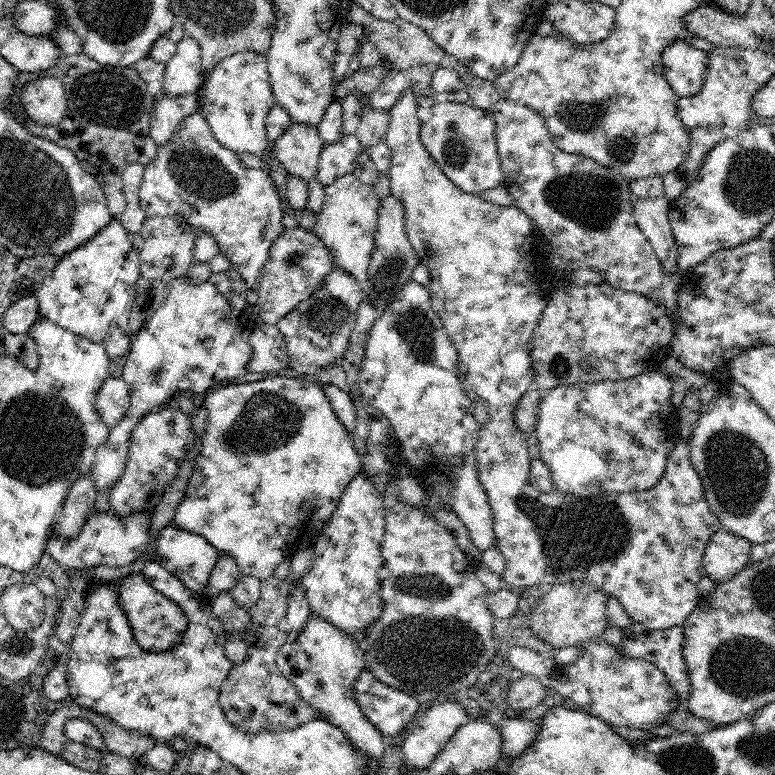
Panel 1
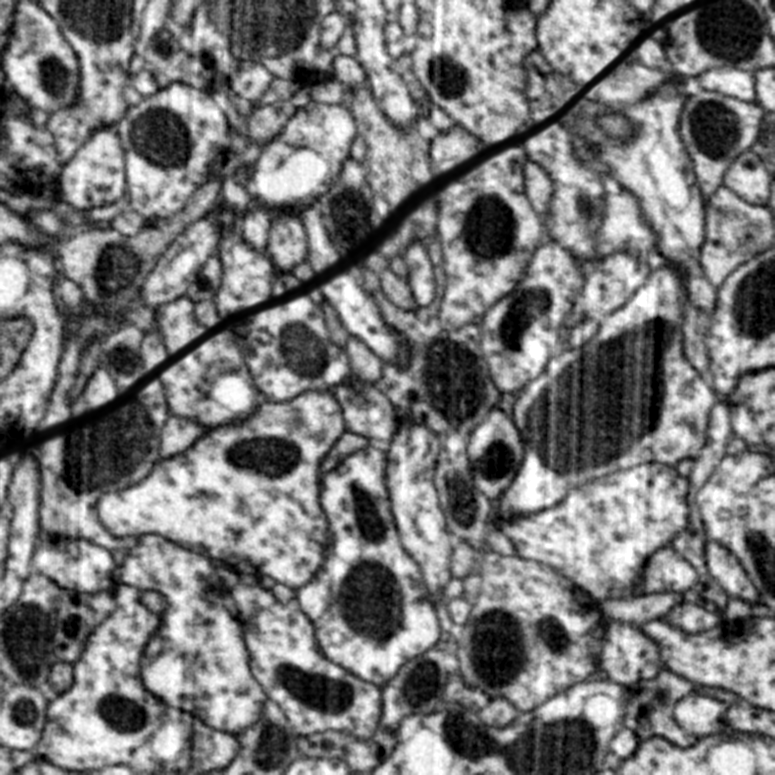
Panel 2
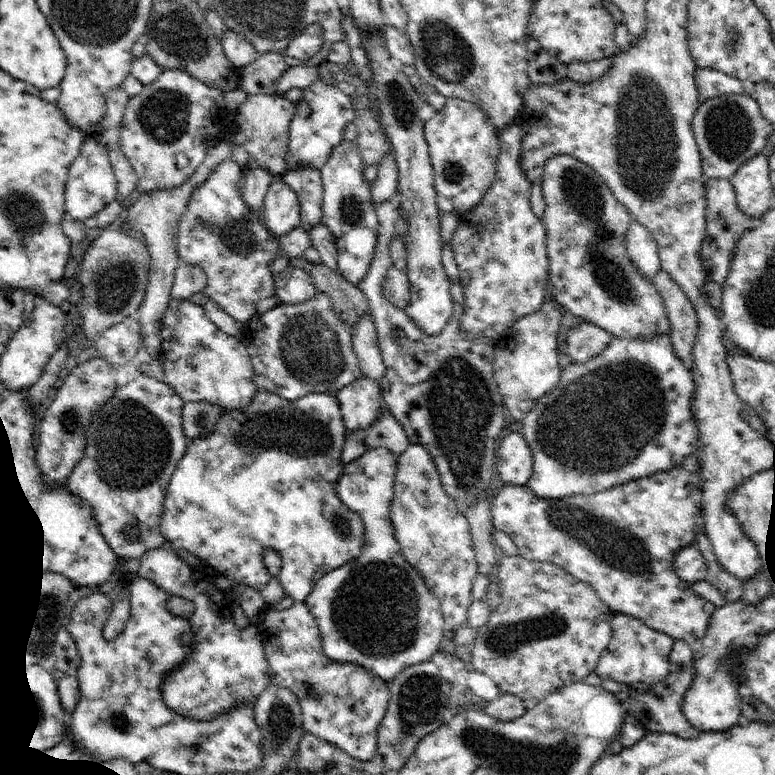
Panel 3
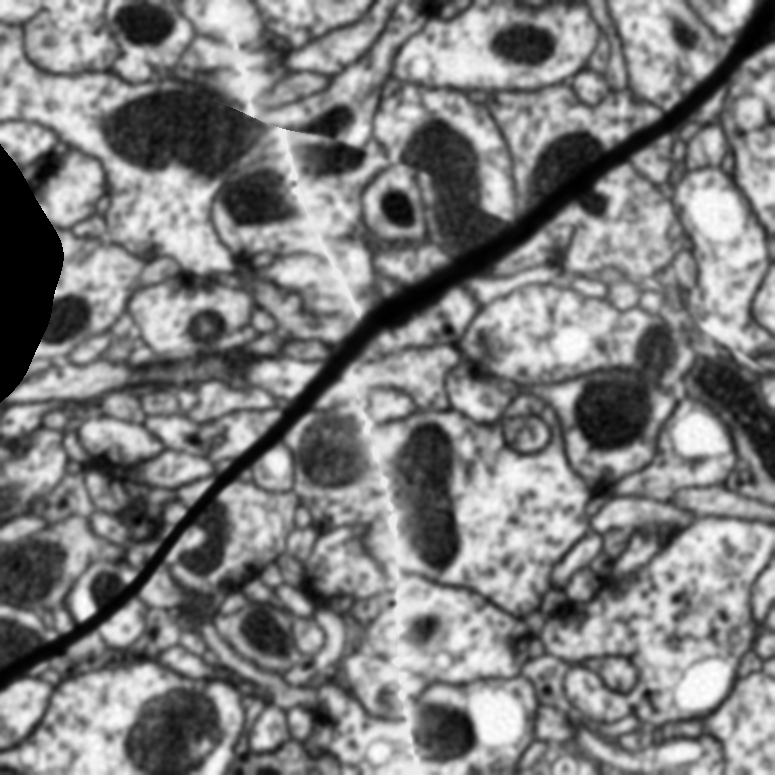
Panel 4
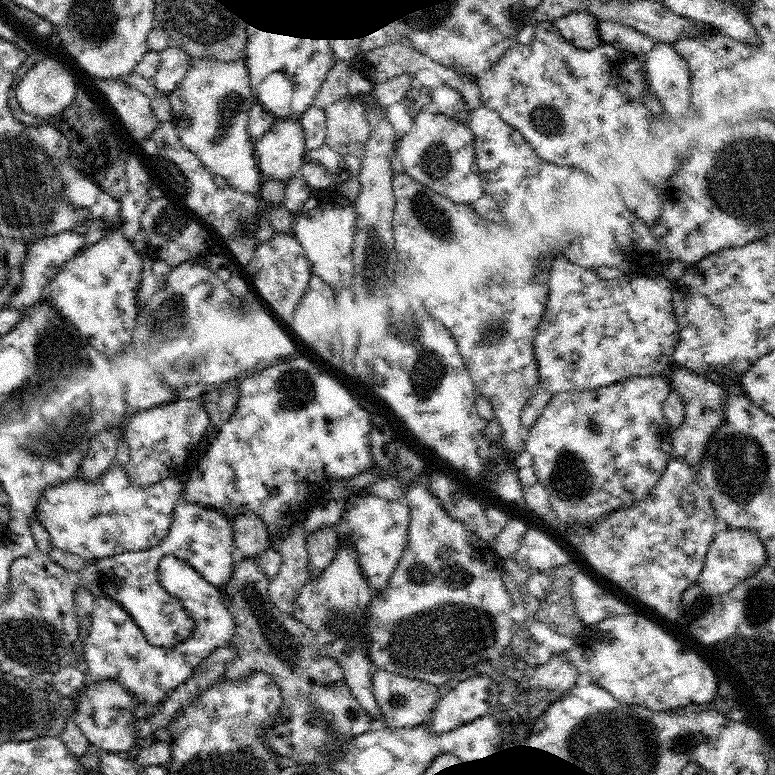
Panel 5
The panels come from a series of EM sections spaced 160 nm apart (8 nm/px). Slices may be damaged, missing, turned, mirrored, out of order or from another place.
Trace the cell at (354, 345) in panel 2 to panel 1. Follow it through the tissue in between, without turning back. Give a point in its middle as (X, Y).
(391, 268)

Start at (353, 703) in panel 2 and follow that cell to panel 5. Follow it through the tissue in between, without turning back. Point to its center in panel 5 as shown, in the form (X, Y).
(404, 703)

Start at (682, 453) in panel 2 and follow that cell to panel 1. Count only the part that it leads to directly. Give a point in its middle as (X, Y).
(599, 439)

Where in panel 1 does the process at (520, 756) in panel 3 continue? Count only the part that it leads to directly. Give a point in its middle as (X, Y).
(518, 735)

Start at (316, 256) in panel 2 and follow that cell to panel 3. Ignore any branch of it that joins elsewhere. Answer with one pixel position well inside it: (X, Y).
(307, 184)

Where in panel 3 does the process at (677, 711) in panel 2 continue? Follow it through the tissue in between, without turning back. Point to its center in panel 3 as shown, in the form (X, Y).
(713, 705)

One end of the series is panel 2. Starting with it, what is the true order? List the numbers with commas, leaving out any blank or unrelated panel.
2, 3, 4, 1, 5

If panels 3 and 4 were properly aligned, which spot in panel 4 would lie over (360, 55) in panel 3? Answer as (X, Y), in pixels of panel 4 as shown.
(75, 403)

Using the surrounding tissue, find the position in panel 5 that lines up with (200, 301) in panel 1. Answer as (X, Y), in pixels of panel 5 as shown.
(200, 297)

